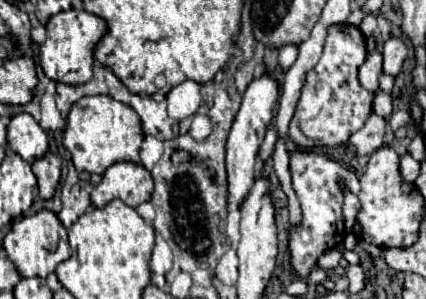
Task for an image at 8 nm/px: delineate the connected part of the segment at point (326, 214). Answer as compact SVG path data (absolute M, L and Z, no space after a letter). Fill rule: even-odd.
M291 153L291 177L293 189L301 205L301 225L289 229L289 265L299 277L309 277L311 269L317 265L317 259L343 243L343 189L339 181L345 181L345 189L359 193L359 179L353 171L345 169L341 163L331 161L327 155L319 153Z

